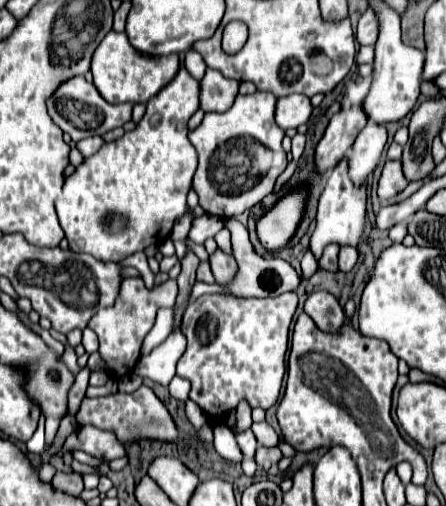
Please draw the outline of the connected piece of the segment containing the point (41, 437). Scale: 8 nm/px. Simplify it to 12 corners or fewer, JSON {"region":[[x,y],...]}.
{"region":[[41,413],[38,427],[26,443],[29,453],[41,455],[51,445],[45,441],[45,417]]}

